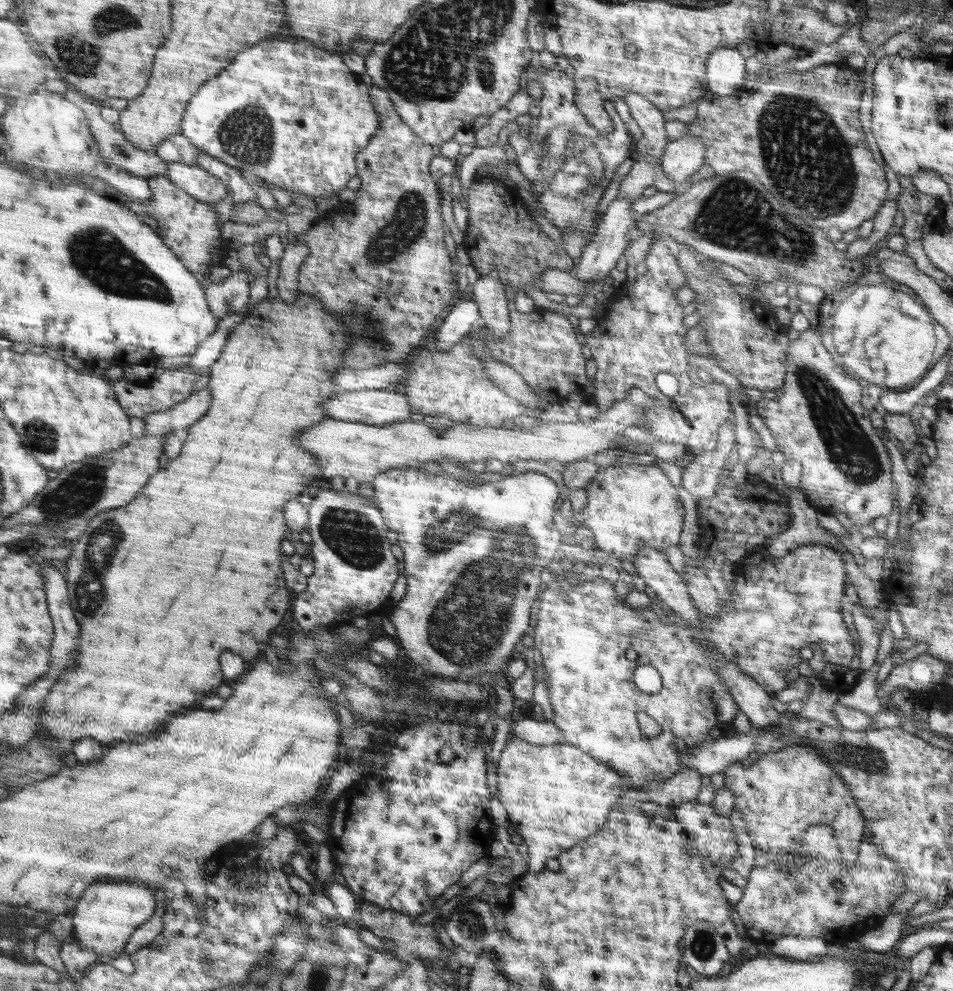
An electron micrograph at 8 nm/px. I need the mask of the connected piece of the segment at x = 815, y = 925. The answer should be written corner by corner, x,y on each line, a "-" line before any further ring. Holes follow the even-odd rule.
816,824
802,832
802,849
802,857
797,863
791,861
789,870
780,870
773,863
751,870
744,895
736,903
749,938
769,944
783,936
812,936
845,946
876,928
906,893
904,872
872,844
870,836
860,842
857,866
850,870
841,868
840,846
828,824
-
838,880
842,880
840,889
832,886

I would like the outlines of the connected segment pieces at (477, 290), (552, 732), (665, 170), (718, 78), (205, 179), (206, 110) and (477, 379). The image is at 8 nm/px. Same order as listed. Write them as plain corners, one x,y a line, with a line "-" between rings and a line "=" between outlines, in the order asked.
498,271
480,274
478,280
469,289
474,301
478,303
478,313
483,326
490,327
496,337
506,337
510,331
510,312
508,300
504,294
504,284
500,281
=
526,718
521,722
511,722
510,736
524,739
529,743
537,745
558,744
563,742
564,733
562,733
551,720
534,720
534,718
=
684,136
667,144
666,149
664,149
664,155
660,158
661,172
665,175
666,179
680,185
688,181
692,175
697,175
703,165
704,155
706,155
706,149
699,140
699,137
692,139
691,137
=
716,48
708,57
707,80
709,95
729,97
744,90
746,58
738,49
=
169,161
166,176
180,188
187,190
192,196
204,202
213,202
219,205
231,190
228,184
224,184
214,174
194,164
=
272,38
270,42
260,42
260,46
252,46
252,50
244,50
244,54
239,54
224,72
199,90
184,114
183,123
183,134
200,150
208,151
212,156
238,168
242,173
250,172
260,177
266,182
266,185
283,188
289,192
306,194
314,199
338,194
352,177
357,176
356,154
366,149
377,131
380,130
380,115
375,111
368,85
361,81
359,75
350,71
342,61
341,55
322,50
304,38
293,38
293,40
=
430,336
422,349
418,353
418,358
411,362
410,369
406,371
406,377
403,378
401,386
404,388
404,394
408,396
412,413
446,416
453,422
458,422
458,424
470,424
470,426
476,426
477,428
490,426
492,429
502,427
504,421
513,419
515,416
524,418
529,416
529,410
526,410
524,403
520,403
518,399
506,394
495,382
488,378
484,368
478,368
478,366
482,366
482,362
480,362
480,357
474,358
475,354
472,343
470,343
470,337
465,336
462,340
456,341
446,351
435,352
434,341

